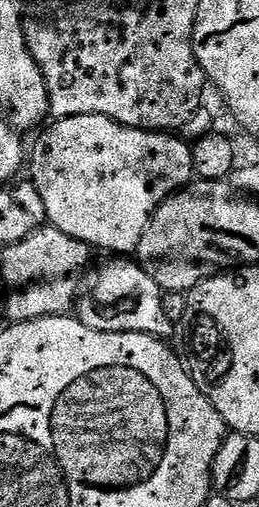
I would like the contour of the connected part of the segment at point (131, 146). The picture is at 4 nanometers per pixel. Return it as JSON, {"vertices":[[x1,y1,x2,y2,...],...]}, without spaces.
{"vertices":[[95,114,59,118,51,121,42,132,34,150,32,146,28,154,28,178,36,192,40,192,40,200,44,200,47,223,95,251,107,250,110,256,133,255,160,204,195,177,191,143,170,132,137,130,121,126,108,116]]}

